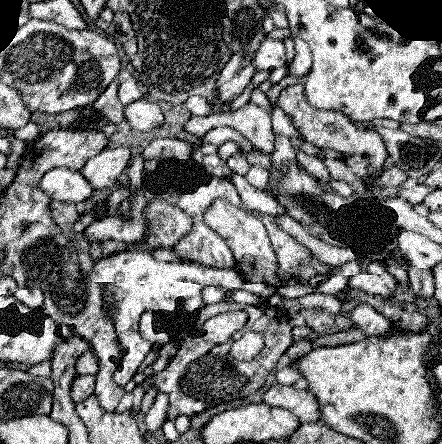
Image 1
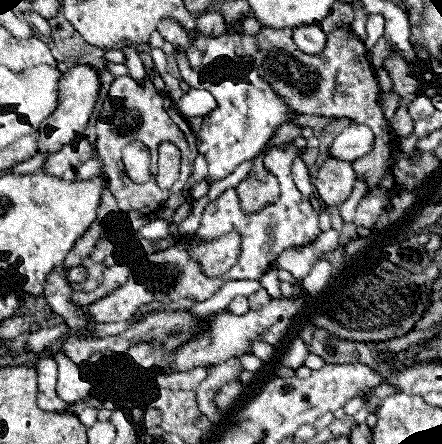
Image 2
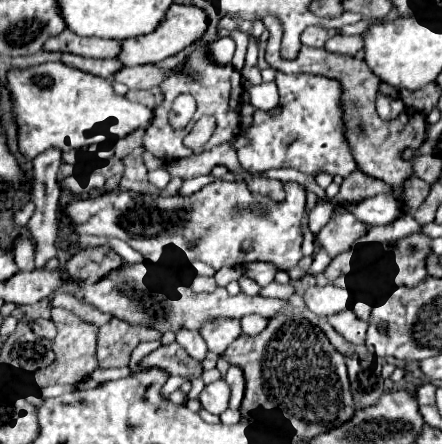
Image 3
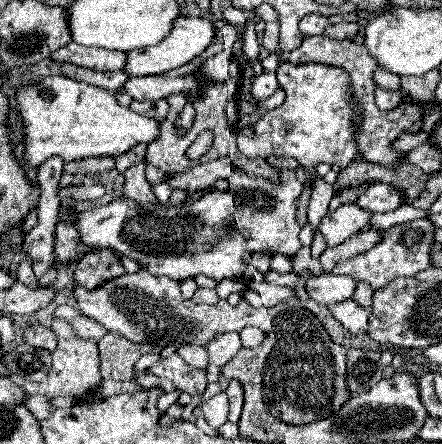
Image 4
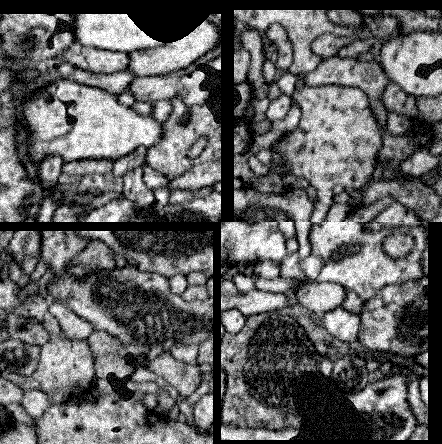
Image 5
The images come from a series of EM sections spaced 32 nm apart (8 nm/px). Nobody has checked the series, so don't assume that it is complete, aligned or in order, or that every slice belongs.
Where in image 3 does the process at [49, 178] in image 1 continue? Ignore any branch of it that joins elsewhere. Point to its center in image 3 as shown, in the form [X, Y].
[380, 210]

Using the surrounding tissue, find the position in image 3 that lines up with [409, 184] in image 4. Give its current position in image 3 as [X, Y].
[410, 196]

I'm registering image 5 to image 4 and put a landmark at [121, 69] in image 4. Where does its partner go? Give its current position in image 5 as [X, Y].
[119, 70]

